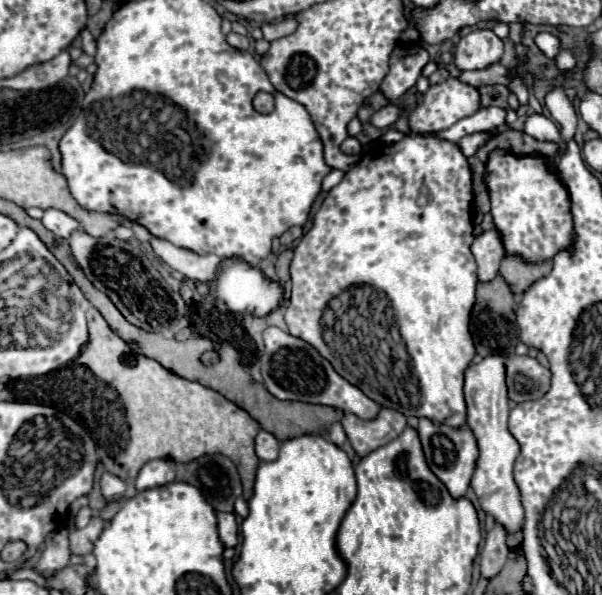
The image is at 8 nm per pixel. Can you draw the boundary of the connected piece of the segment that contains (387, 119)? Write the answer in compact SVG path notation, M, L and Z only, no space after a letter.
M390 103L390 105L382 107L380 111L376 111L376 113L372 115L370 123L372 123L374 127L378 127L378 129L386 129L386 127L390 127L396 119L398 119L398 107Z

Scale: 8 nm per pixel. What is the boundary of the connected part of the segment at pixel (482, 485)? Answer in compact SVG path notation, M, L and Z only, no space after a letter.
M488 355L480 363L470 363L464 379L464 399L468 407L468 427L474 431L480 457L476 463L476 471L472 475L472 487L480 499L480 505L486 513L494 515L498 523L508 529L508 545L516 547L522 541L522 525L524 525L524 509L520 503L520 491L512 477L514 461L520 453L518 441L508 431L508 389L506 389L506 357Z

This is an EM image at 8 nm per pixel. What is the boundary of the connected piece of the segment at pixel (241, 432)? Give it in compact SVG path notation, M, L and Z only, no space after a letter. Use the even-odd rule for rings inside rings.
M94 307L88 311L88 329L90 329L90 339L74 361L36 379L20 379L20 381L8 383L12 399L50 405L68 413L96 441L98 455L106 471L124 481L134 481L140 467L152 459L172 459L176 463L190 463L198 459L200 455L210 455L212 451L220 455L228 455L238 467L246 463L246 497L244 499L248 501L252 497L256 469L260 463L254 451L254 437L260 431L260 425L244 409L240 409L238 405L222 397L220 393L196 381L186 381L170 373L168 369L164 369L158 361L148 359L140 353L134 353L108 327L104 317Z

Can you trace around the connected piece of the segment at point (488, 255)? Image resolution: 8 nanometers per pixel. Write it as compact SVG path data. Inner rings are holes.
M490 229L478 235L472 243L472 255L478 265L478 281L492 281L498 275L500 261L506 257L500 231Z

